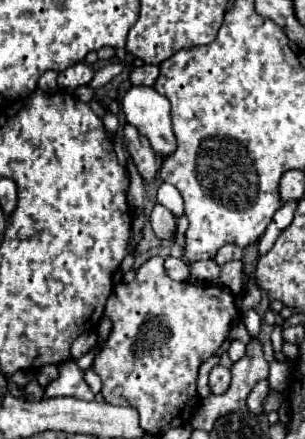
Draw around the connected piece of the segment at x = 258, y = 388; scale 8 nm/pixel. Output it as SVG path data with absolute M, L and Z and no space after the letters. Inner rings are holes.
M262 380L262 382L258 382L254 388L252 388L252 392L248 394L248 398L246 398L246 406L248 406L248 410L250 412L262 412L262 402L264 402L264 396L268 394L268 382L266 380Z

